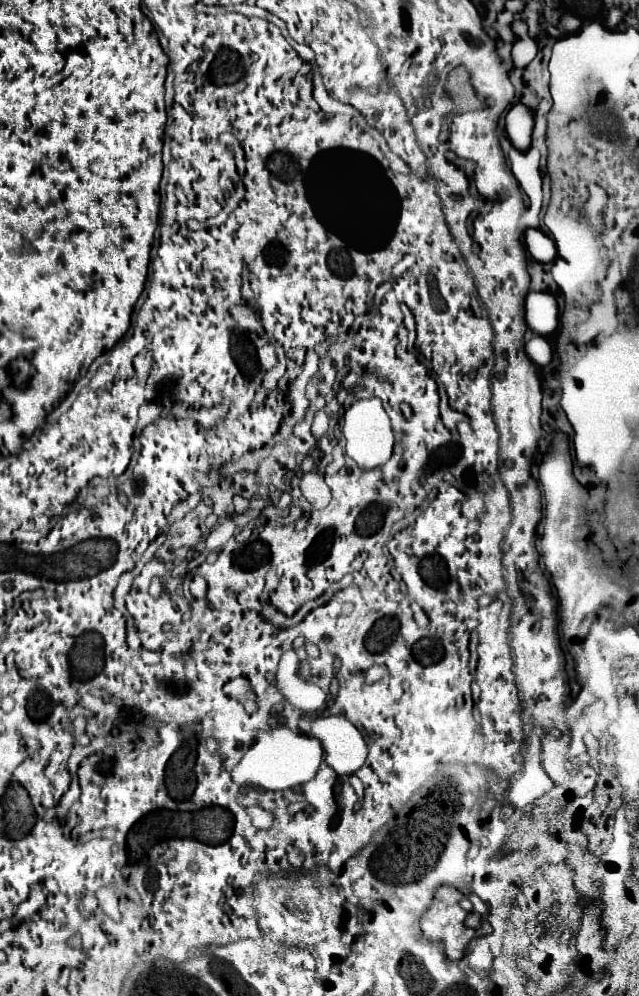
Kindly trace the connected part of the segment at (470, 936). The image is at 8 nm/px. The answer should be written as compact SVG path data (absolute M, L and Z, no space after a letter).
M440 887L436 897L434 897L434 903L430 905L430 909L426 911L426 915L420 919L420 929L424 933L424 937L432 939L432 941L442 941L444 943L444 951L446 951L446 957L456 961L456 959L462 959L468 951L468 945L478 939L478 937L484 937L484 935L490 935L490 925L488 923L482 923L480 929L470 929L464 925L464 919L468 915L468 911L460 905L464 899L468 899L472 903L472 911L480 913L482 919L486 919L490 915L490 905L486 905L486 901L482 901L476 893L462 893L454 887Z

